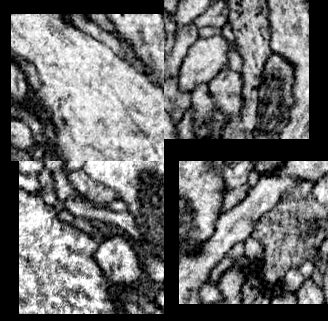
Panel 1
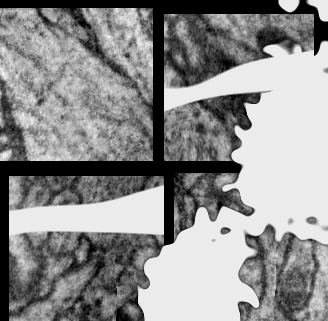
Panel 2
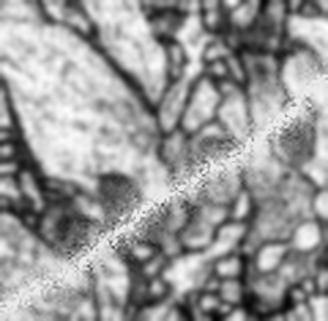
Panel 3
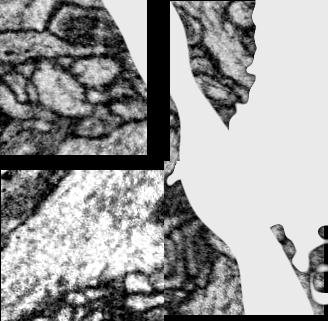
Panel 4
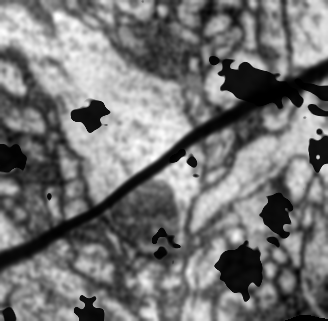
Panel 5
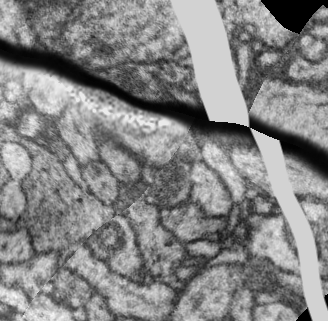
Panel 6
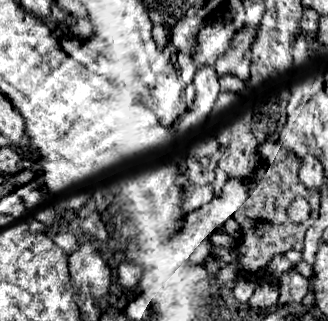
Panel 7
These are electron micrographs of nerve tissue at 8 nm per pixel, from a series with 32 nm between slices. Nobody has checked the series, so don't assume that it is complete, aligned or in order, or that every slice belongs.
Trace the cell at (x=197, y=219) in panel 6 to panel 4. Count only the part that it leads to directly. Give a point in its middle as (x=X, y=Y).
(x=93, y=71)

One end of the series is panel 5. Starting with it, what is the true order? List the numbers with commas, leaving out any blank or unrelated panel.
5, 4, 1, 7, 2, 3, 6

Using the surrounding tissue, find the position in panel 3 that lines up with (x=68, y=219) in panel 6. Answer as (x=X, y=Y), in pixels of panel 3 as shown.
(x=278, y=185)

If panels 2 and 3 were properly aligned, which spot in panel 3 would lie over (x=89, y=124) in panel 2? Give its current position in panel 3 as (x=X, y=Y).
(x=95, y=125)

